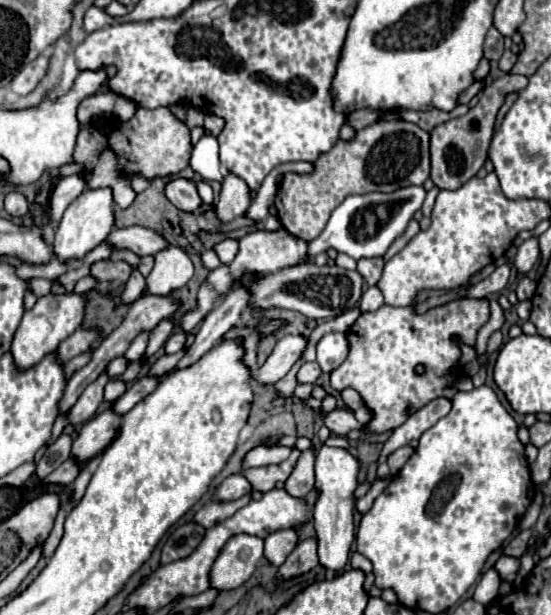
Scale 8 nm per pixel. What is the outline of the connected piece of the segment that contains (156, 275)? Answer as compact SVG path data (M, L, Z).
M167 246L155 254L155 266L147 276L147 288L151 294L165 296L171 290L185 286L191 276L193 264L189 256L177 246Z

